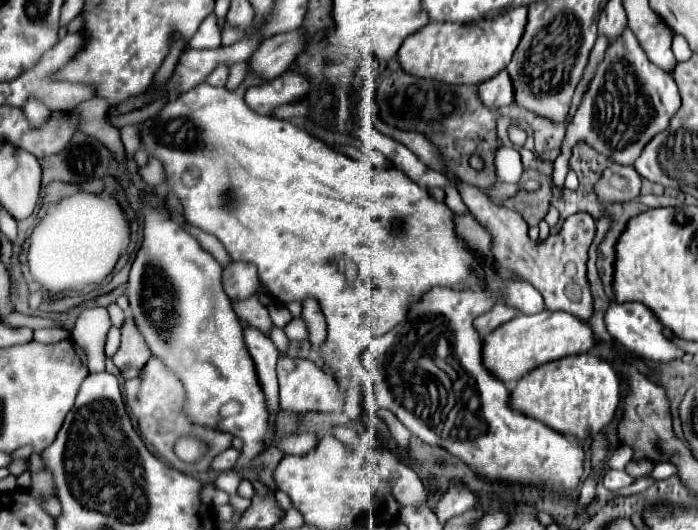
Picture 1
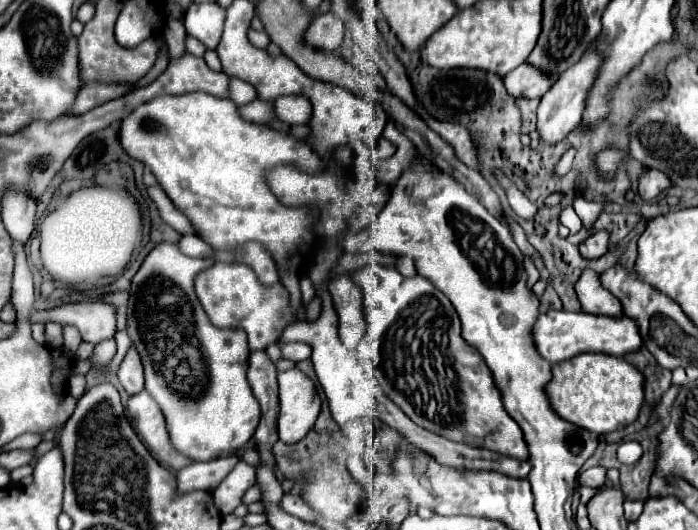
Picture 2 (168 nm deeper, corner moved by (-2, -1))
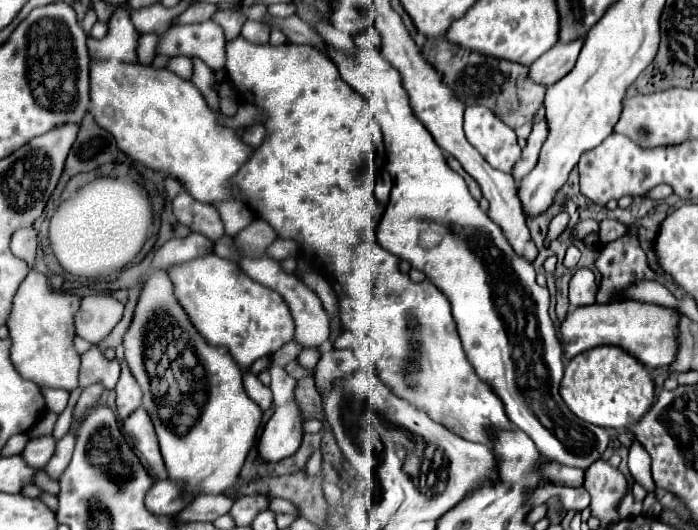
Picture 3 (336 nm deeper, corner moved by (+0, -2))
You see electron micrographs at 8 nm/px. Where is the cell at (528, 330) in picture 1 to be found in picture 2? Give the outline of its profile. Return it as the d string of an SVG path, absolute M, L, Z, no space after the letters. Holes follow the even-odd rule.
M548 311L538 317L534 325L534 341L538 353L548 359L550 363L560 363L564 359L572 359L580 353L606 353L624 357L626 353L634 353L642 347L642 337L638 333L638 325L634 319L622 317L606 317L606 315L590 315L590 313L570 313L570 311Z

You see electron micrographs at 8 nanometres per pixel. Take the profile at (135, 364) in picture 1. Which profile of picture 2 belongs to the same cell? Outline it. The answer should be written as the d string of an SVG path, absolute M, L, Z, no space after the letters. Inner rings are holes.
M134 347L126 353L118 369L118 379L128 395L140 393L144 389L144 369L142 369L142 361L138 359L138 351Z

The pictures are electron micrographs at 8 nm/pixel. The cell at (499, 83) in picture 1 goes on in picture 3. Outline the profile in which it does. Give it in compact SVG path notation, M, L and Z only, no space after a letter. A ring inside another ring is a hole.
M582 40L570 42L568 46L556 44L554 48L550 48L546 54L542 54L536 62L528 66L530 80L542 88L548 88L560 78L564 78L576 64L576 54L580 52L580 46Z

